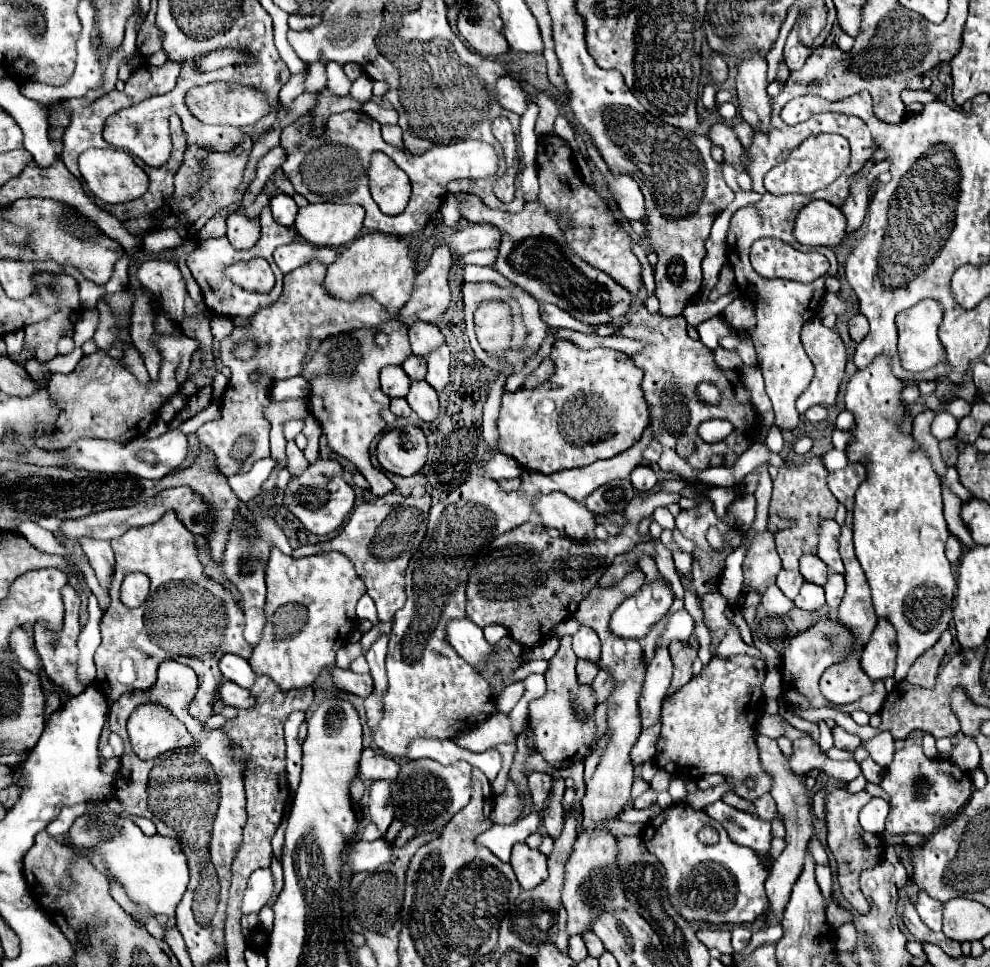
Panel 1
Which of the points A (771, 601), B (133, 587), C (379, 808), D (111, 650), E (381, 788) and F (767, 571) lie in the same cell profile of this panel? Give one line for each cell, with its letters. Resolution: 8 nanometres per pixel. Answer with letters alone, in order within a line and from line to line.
A
B
C E
D
F

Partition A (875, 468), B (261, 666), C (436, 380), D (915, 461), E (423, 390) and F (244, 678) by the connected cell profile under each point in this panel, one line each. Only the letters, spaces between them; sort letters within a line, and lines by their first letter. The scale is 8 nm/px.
A D
B
C
E
F

